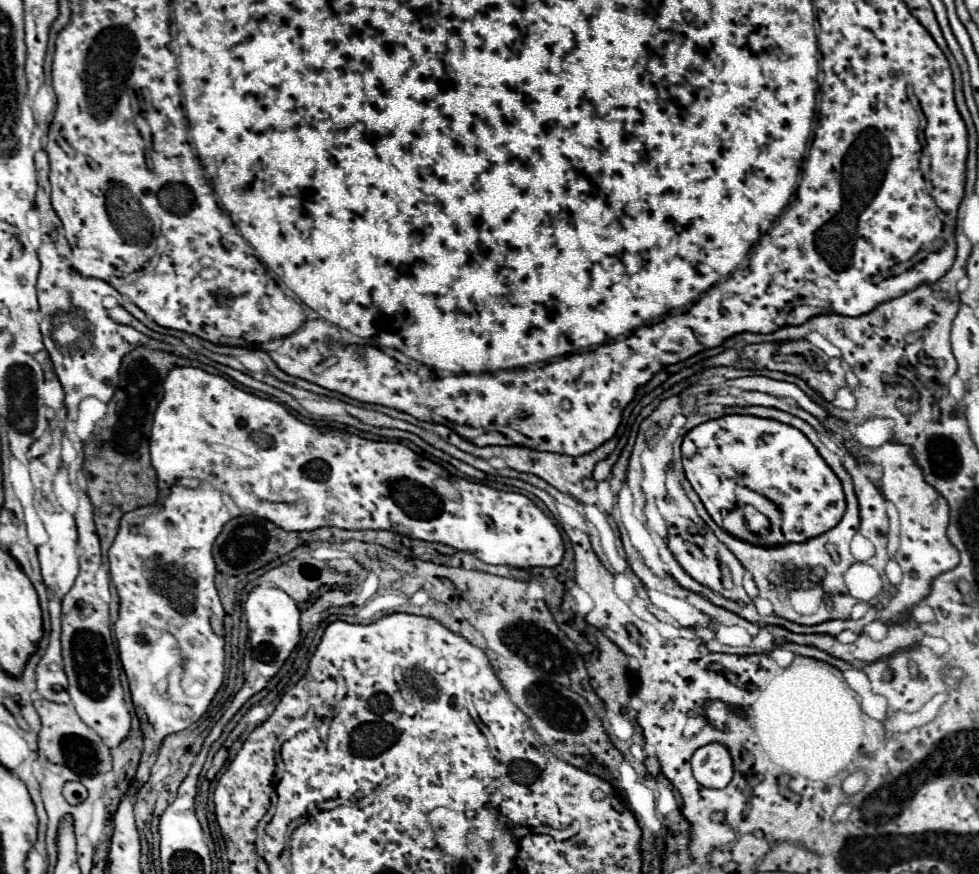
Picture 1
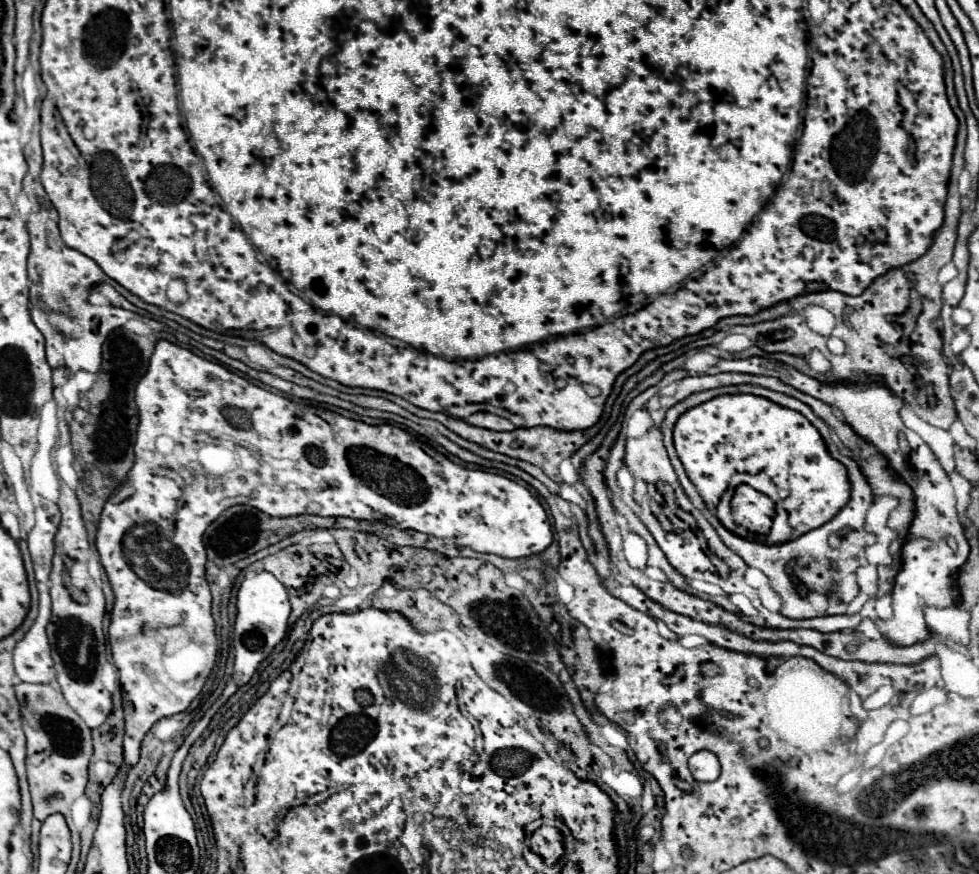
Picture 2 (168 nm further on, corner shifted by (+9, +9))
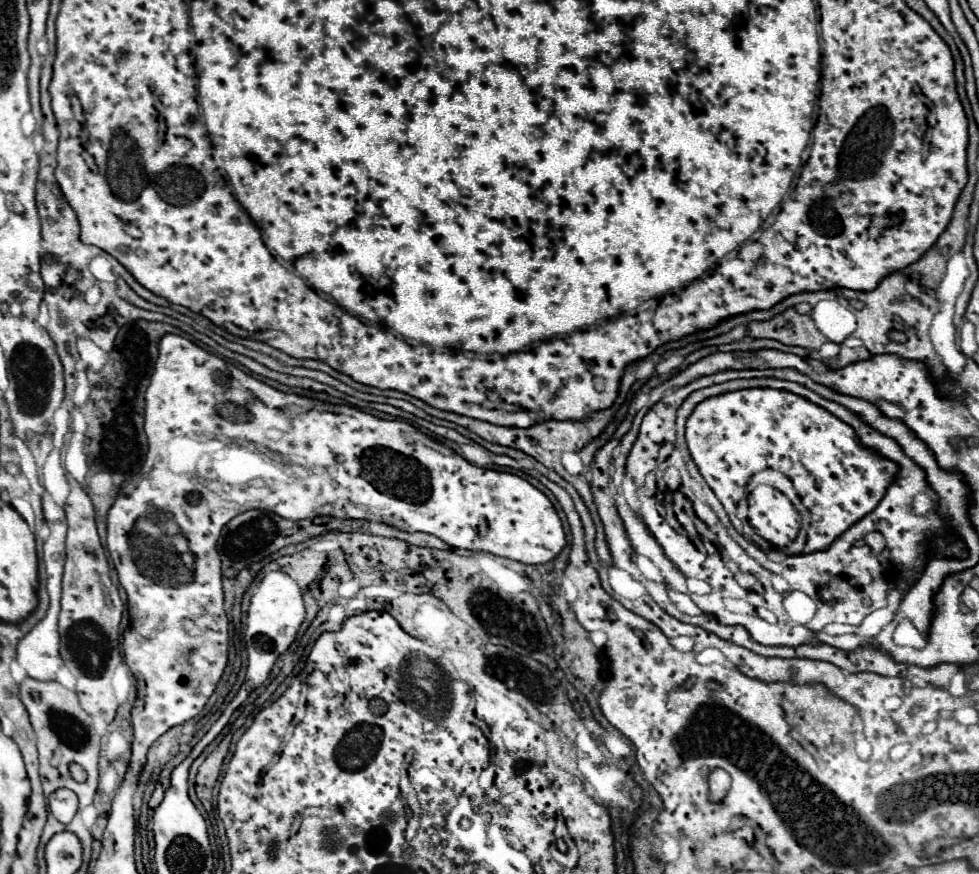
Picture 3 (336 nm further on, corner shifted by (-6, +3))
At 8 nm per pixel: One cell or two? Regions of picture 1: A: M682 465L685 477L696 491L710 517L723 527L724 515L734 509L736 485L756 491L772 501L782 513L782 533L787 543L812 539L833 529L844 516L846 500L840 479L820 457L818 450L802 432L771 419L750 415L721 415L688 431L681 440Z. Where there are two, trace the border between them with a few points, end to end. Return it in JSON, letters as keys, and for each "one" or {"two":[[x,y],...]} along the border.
{"A":"one"}

